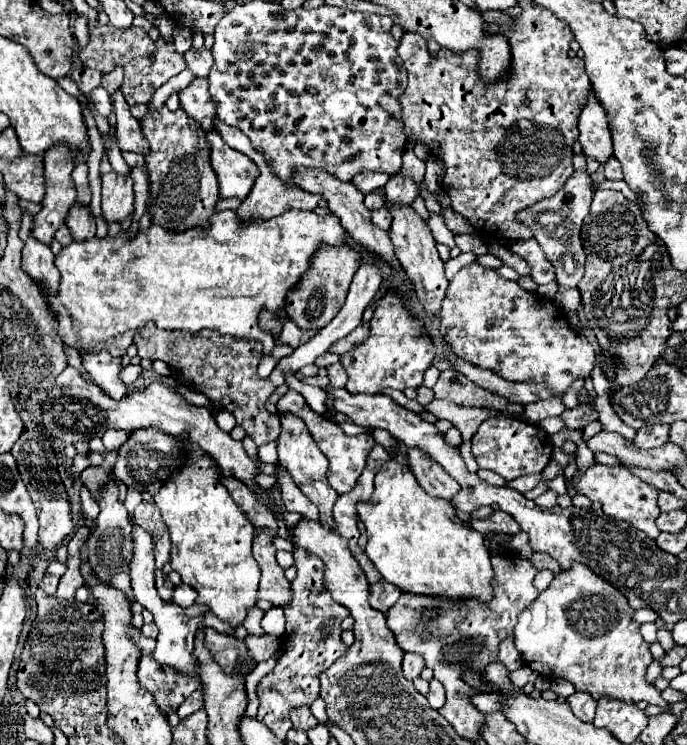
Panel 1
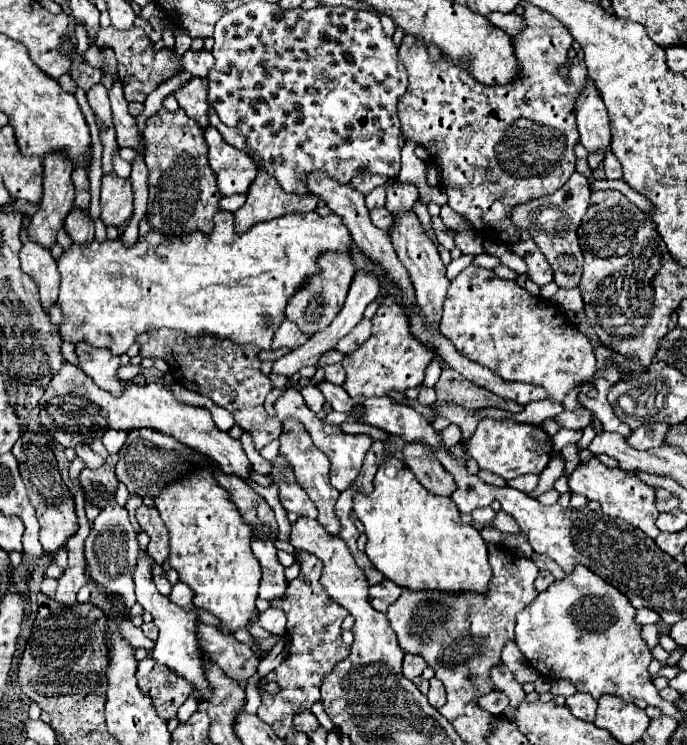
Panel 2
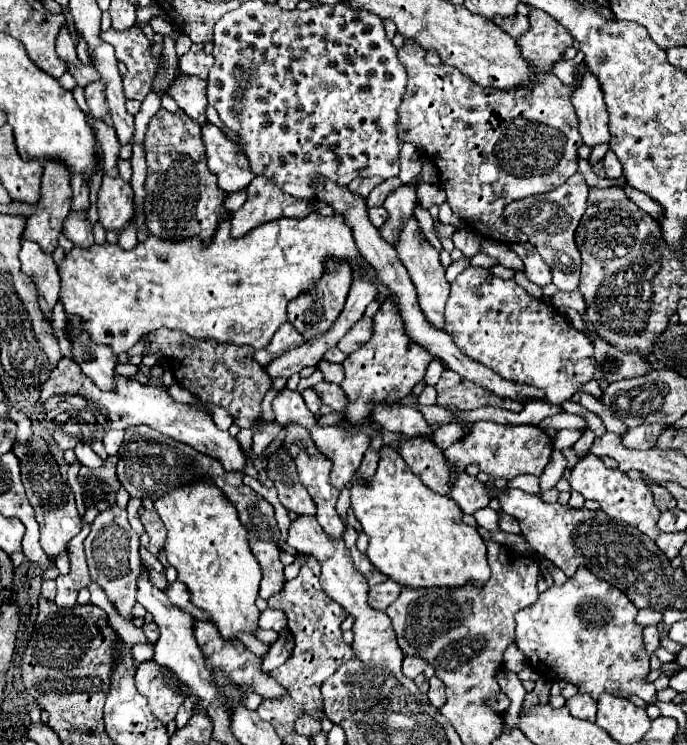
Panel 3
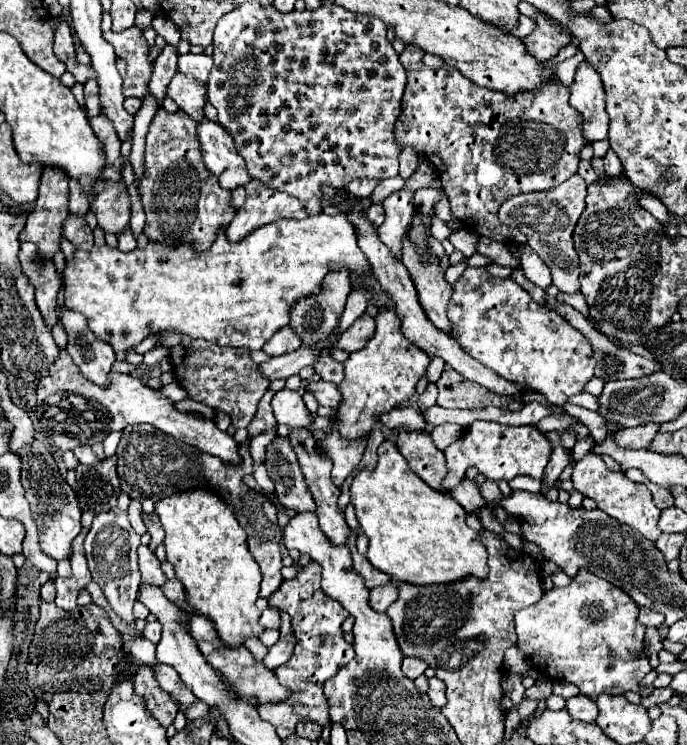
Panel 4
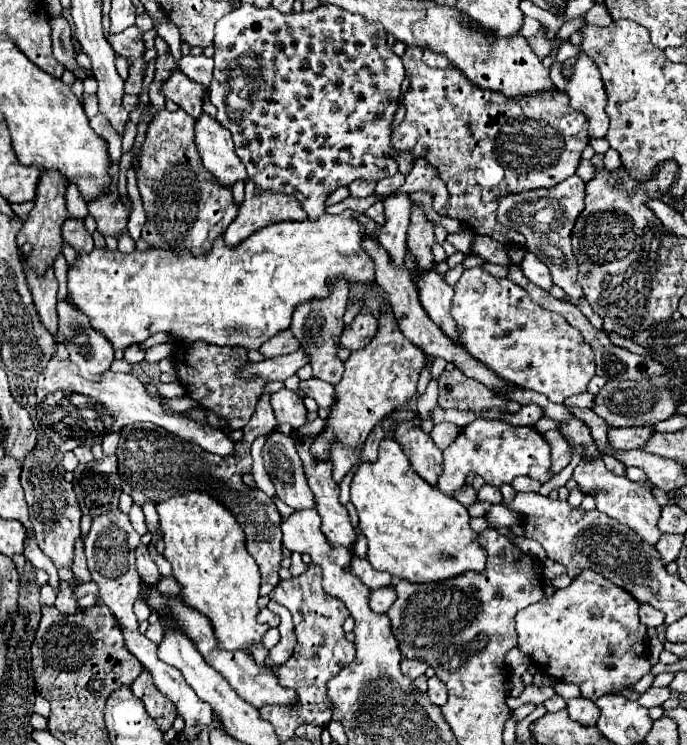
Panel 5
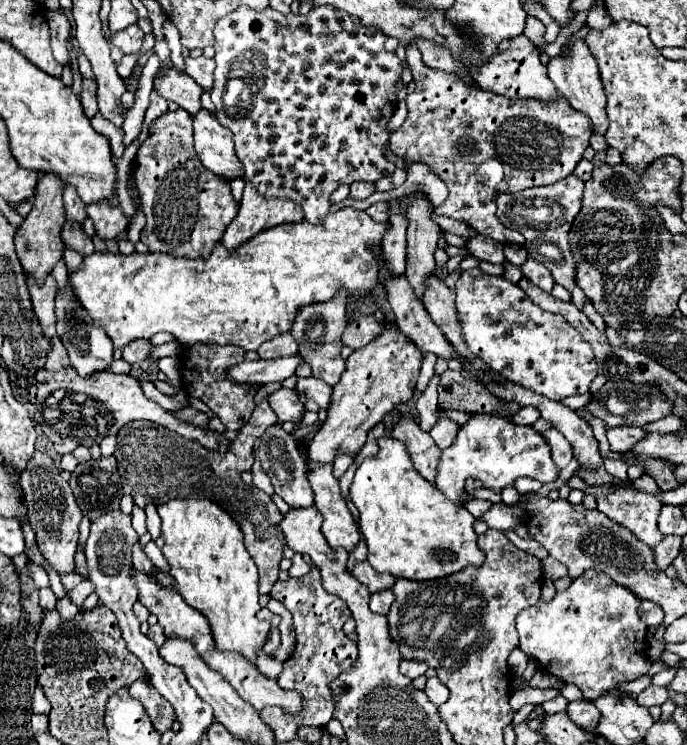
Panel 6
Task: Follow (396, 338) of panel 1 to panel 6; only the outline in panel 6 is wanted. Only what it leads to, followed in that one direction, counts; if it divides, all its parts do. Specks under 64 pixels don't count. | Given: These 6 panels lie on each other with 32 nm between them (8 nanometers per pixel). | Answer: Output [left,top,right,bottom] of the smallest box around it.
[308,318,422,466]

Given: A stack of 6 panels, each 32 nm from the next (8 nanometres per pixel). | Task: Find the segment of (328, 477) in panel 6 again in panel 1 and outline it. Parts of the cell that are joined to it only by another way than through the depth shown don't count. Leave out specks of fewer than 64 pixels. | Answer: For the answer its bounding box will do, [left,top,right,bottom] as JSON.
[278,414,338,530]

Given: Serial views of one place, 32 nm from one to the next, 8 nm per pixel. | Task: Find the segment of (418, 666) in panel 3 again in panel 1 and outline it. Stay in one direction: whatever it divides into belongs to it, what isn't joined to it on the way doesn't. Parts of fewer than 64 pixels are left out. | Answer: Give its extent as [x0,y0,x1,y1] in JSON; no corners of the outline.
[402,652,426,680]

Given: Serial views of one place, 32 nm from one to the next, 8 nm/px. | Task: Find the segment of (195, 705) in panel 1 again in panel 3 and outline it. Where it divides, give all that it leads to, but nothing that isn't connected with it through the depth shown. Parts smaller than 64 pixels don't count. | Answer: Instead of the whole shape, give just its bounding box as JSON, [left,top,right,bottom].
[175,695,198,728]

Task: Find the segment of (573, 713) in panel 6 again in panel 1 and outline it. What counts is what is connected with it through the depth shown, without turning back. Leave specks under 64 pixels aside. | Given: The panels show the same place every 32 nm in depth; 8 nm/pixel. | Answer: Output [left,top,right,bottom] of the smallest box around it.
[568,692,596,720]

